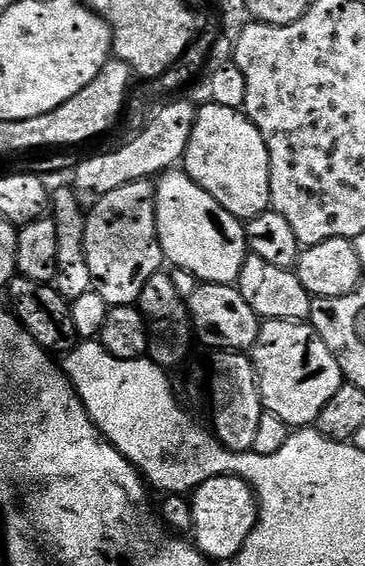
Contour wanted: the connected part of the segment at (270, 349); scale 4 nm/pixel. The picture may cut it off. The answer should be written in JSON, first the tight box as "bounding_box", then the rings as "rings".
{"bounding_box":[249,319,344,429],"rings":[[[268,319],[260,326],[259,336],[249,352],[259,379],[263,409],[277,413],[292,429],[307,429],[318,420],[321,409],[329,405],[333,393],[344,385],[343,370],[329,353],[322,337],[307,321]]]}

